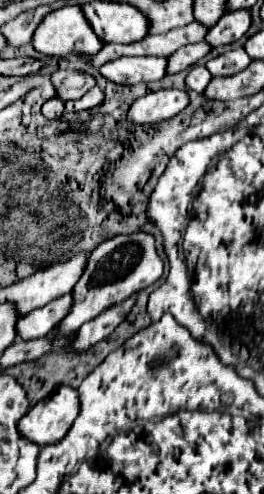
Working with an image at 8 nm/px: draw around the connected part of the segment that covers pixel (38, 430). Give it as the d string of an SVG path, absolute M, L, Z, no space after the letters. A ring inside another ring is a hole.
M60 386L60 390L48 398L48 404L44 400L30 408L30 412L18 422L18 430L38 446L56 444L76 420L76 414L80 412L78 402L76 388Z

